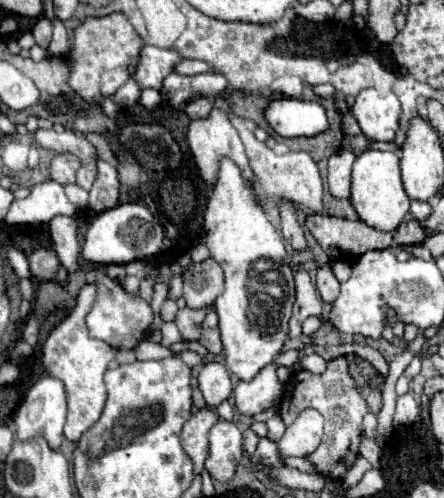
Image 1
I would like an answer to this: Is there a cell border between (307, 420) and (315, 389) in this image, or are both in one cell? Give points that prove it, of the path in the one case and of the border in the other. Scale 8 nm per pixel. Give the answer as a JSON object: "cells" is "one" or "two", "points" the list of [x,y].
{"cells":"two","points":[[287,427],[290,427],[293,420],[296,420],[302,411],[315,409],[324,418],[323,437],[321,438],[320,445]]}

